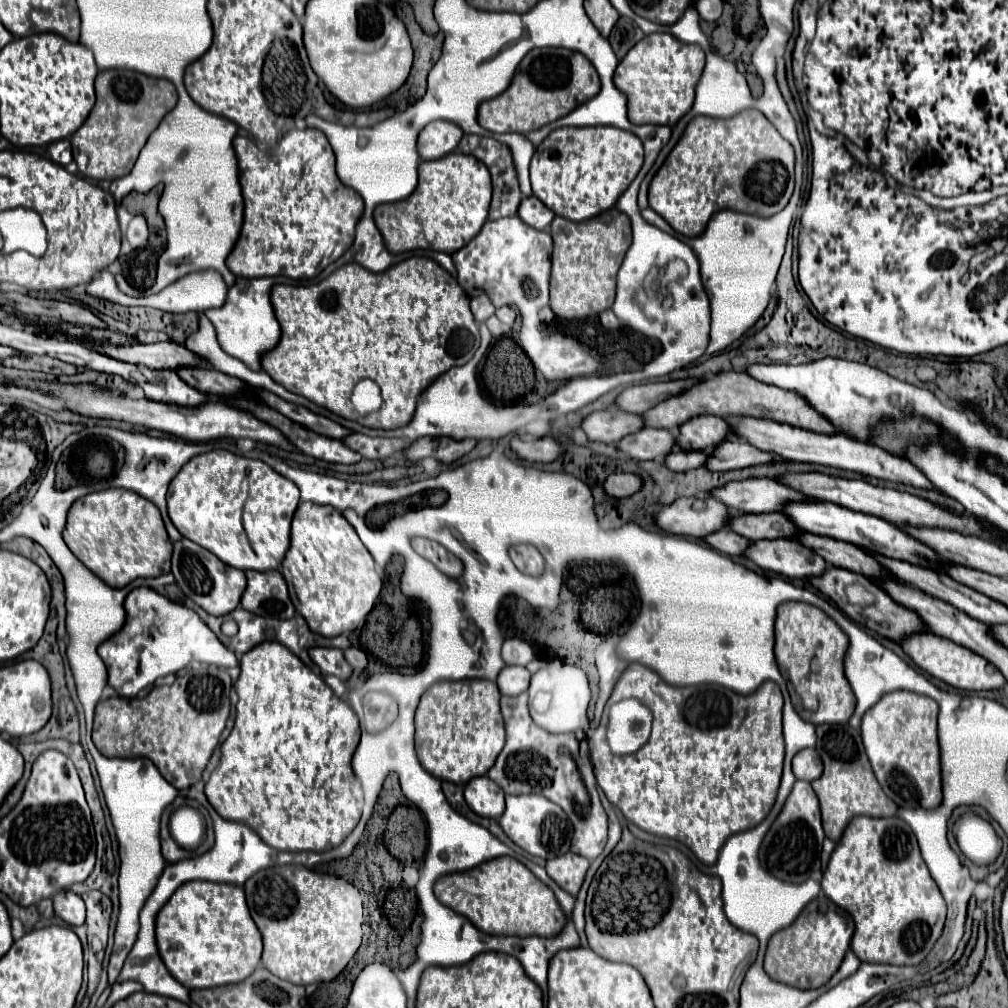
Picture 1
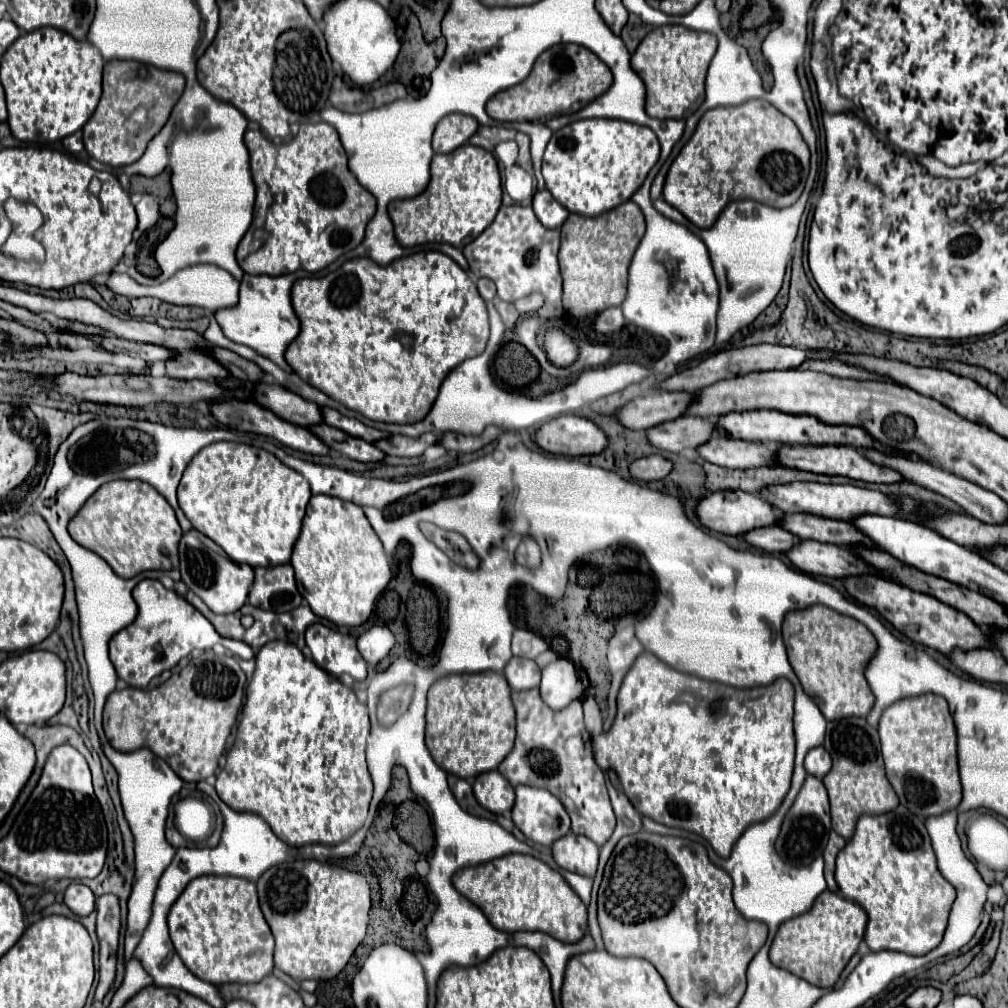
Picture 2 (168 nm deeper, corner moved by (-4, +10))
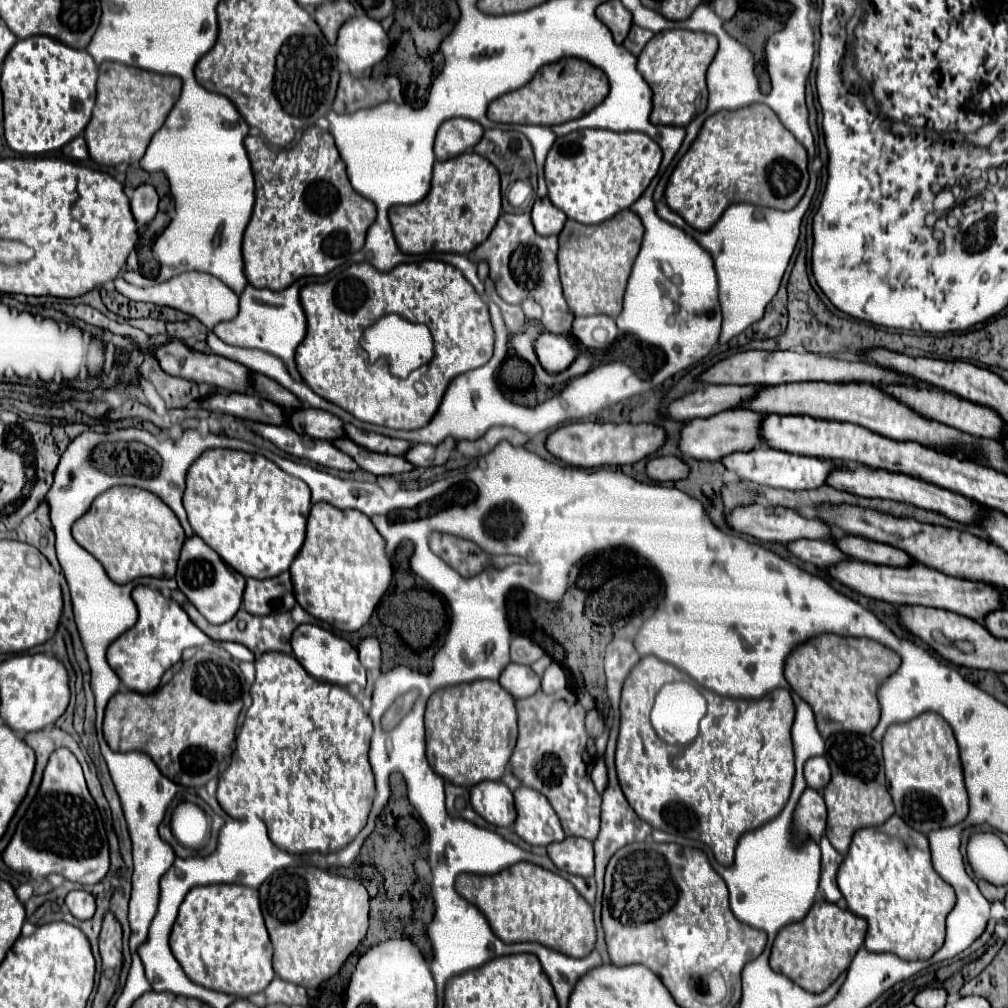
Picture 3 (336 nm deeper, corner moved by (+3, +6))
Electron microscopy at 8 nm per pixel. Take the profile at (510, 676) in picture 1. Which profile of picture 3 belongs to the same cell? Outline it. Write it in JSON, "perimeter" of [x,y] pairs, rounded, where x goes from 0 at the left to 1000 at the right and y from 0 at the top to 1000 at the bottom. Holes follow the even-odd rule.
{"perimeter":[[[505,658],[497,672],[495,672],[495,678],[499,680],[499,684],[503,684],[511,693],[517,693],[517,691],[527,691],[537,676],[535,672],[529,668],[527,662],[523,660],[513,660],[513,658]]]}

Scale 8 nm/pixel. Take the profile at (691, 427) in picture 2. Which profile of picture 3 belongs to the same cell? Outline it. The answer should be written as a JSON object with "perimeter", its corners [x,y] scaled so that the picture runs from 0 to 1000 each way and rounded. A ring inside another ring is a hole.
{"perimeter":[[[717,408],[707,414],[699,416],[686,416],[676,424],[672,443],[678,451],[684,451],[688,455],[715,455],[727,447],[741,447],[747,445],[749,441],[757,441],[753,434],[753,418],[757,416],[755,410],[745,410],[745,408]]]}

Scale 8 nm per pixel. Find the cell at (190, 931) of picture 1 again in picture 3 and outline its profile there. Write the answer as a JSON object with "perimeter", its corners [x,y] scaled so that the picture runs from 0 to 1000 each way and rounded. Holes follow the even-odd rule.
{"perimeter":[[[243,878],[191,880],[178,900],[168,938],[186,969],[211,983],[247,989],[261,983],[273,969],[269,959],[271,941],[261,916],[257,886]]]}

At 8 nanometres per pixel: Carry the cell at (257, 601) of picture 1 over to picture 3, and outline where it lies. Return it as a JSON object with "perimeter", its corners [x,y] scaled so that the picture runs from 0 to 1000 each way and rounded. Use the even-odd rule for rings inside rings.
{"perimeter":[[[287,568],[269,574],[245,574],[241,602],[251,610],[285,608],[293,600]]]}

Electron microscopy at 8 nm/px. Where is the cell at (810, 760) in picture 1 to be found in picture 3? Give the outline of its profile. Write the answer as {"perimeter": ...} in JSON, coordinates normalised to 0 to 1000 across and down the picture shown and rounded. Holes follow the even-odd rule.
{"perimeter":[[[805,751],[799,757],[799,775],[801,775],[803,781],[813,785],[820,779],[822,771],[824,771],[824,765],[822,765],[822,759],[820,759],[818,751]]]}

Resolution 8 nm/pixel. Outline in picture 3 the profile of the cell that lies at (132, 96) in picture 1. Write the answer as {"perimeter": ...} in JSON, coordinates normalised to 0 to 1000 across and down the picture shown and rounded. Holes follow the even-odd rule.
{"perimeter":[[[100,63],[92,116],[82,130],[88,156],[98,164],[136,162],[142,156],[152,132],[160,128],[178,94],[178,76],[154,74],[122,63]]]}

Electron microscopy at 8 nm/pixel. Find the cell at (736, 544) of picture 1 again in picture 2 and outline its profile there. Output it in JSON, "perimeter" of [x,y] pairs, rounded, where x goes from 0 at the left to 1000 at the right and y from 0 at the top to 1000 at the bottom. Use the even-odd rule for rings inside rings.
{"perimeter":[[[760,523],[760,525],[748,525],[744,529],[738,531],[738,535],[742,535],[748,543],[754,543],[762,549],[780,549],[784,547],[788,541],[794,539],[794,533],[780,527],[778,523]]]}

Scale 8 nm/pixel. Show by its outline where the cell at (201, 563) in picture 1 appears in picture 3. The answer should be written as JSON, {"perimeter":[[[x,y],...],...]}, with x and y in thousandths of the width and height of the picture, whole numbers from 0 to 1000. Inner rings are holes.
{"perimeter":[[[186,533],[178,553],[178,564],[174,570],[178,584],[195,602],[195,606],[209,618],[227,616],[239,602],[239,592],[243,584],[243,572],[229,564],[199,533]]]}

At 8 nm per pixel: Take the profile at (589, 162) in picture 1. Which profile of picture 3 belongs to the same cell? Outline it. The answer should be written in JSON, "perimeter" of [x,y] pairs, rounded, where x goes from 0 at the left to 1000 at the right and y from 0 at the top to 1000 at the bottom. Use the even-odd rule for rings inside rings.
{"perimeter":[[[576,128],[553,136],[541,158],[541,182],[547,201],[564,217],[592,223],[624,207],[642,188],[656,162],[654,144],[640,132]]]}

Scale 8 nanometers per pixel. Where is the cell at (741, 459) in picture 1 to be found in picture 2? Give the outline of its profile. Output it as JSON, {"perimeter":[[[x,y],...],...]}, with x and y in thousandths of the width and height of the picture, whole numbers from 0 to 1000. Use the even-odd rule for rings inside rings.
{"perimeter":[[[788,441],[788,443],[780,443],[780,445],[772,445],[772,455],[780,463],[806,467],[806,469],[815,469],[815,471],[835,471],[835,473],[849,475],[849,477],[859,477],[859,479],[879,479],[879,481],[883,481],[883,479],[897,477],[897,473],[891,467],[887,467],[883,463],[877,463],[877,461],[871,461],[871,459],[863,457],[857,449],[853,449],[849,445],[843,445],[843,443]]]}

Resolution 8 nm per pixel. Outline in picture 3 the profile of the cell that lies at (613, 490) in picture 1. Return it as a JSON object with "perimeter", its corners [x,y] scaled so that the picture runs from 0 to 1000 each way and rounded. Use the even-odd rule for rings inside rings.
{"perimeter":[[[650,453],[642,457],[640,469],[648,477],[672,477],[682,473],[682,461],[672,453]]]}

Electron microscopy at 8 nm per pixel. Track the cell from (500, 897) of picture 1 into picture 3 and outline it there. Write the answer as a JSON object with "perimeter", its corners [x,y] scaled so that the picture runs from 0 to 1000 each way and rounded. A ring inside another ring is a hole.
{"perimeter":[[[517,854],[491,868],[459,866],[451,874],[451,884],[481,908],[501,936],[531,934],[564,949],[580,949],[590,939],[588,900],[564,874],[535,858]]]}

